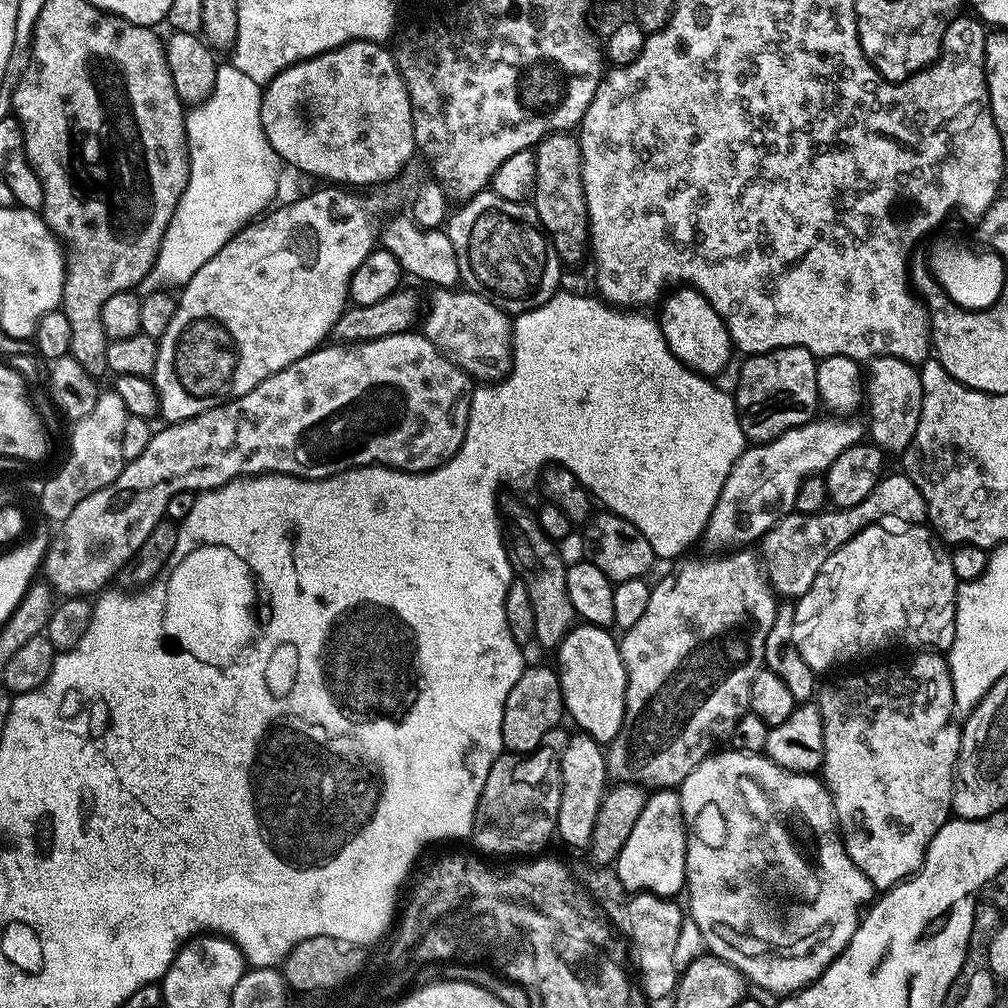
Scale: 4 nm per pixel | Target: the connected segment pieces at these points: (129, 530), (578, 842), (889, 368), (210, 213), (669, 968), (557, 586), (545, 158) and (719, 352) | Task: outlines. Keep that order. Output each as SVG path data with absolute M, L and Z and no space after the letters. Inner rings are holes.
M416 330L399 332L377 340L367 340L361 344L332 342L327 346L315 348L310 354L298 358L298 362L278 370L278 374L258 382L258 386L254 386L254 390L250 390L233 400L227 400L224 404L214 406L189 420L169 423L164 426L168 428L162 429L161 432L160 429L153 431L150 446L146 446L146 450L142 450L142 454L138 454L138 458L127 461L122 474L118 474L118 478L114 478L114 482L110 482L110 486L82 498L82 502L78 502L78 506L74 506L74 510L70 510L70 514L59 525L60 530L58 528L51 539L48 553L43 559L42 572L48 575L45 576L47 581L57 591L62 590L63 597L87 597L88 592L92 592L91 594L99 593L107 585L104 583L107 580L111 581L122 565L128 563L133 552L138 550L138 546L142 546L142 542L146 542L150 530L154 530L154 526L158 526L160 521L165 519L167 502L174 497L174 494L178 494L180 491L192 491L197 494L211 492L212 489L220 488L248 473L299 476L301 480L329 480L331 476L336 476L340 472L349 472L351 468L369 466L387 466L402 472L431 472L433 468L441 468L445 462L452 459L452 455L460 449L464 441L464 435L468 429L473 387L473 377L469 376L449 353L441 352L433 340L427 340Z
M569 735L560 755L560 773L562 798L558 806L556 832L570 847L587 849L592 843L596 819L610 784L605 749L592 736Z
M874 356L866 364L864 394L870 416L866 428L871 443L889 455L902 454L913 441L921 417L922 384L919 369L893 356Z
M224 62L217 67L212 93L200 104L193 104L187 109L184 118L188 139L186 190L170 218L170 226L166 226L166 234L160 243L154 266L138 285L141 293L172 286L168 284L187 284L190 278L194 278L194 274L198 274L198 270L202 270L202 266L206 266L206 262L210 262L210 258L214 258L214 254L218 254L218 250L222 250L222 246L226 246L226 242L230 242L230 238L247 228L273 203L271 200L280 188L282 161L262 130L261 95L261 85L256 84L254 78L242 74L242 70L238 70L231 62Z
M637 892L628 904L628 932L636 947L636 964L640 967L640 984L652 1000L671 997L676 991L678 969L674 964L674 950L678 946L678 930L682 930L685 913L672 898L658 896L653 892Z
M520 512L512 520L512 532L507 533L506 543L512 557L515 575L530 594L530 606L534 606L535 643L544 648L559 649L568 631L577 623L578 617L570 602L570 590L566 590L566 560L560 557L557 541L551 540L542 530L535 515Z
M568 132L552 133L540 140L534 151L535 186L531 195L533 208L549 237L555 257L557 254L564 263L576 264L586 256L590 242L579 139Z
M691 286L677 287L669 291L663 300L664 305L660 308L658 323L660 333L666 338L672 353L692 371L699 372L702 376L716 378L716 375L727 366L732 352L734 353L734 345L728 336L724 319L717 314L714 306L710 306L707 298L697 288Z

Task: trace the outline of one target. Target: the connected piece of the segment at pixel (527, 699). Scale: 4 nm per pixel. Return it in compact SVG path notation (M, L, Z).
M525 667L524 672L514 682L514 690L510 690L510 698L506 698L506 710L502 718L502 738L507 751L517 754L535 752L541 744L551 736L553 728L565 719L564 699L560 677L555 667Z

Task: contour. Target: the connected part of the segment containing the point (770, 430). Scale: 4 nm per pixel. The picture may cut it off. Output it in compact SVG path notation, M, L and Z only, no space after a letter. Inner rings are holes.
M790 346L769 352L758 352L747 357L736 380L736 413L744 431L745 441L773 440L786 430L807 424L817 415L820 404L816 381L817 357L810 350Z

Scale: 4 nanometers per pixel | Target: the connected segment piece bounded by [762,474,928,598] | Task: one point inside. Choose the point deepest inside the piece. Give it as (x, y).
(794, 549)

